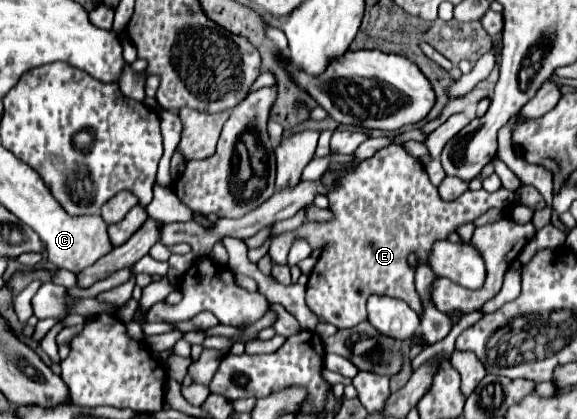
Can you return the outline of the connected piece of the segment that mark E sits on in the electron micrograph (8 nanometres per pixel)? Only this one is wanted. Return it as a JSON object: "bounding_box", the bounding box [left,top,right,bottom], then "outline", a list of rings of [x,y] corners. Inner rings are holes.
{"bounding_box":[272,146,514,328],"outline":[[[386,146],[340,176],[326,172],[322,184],[330,188],[326,196],[330,200],[332,220],[304,222],[292,232],[274,236],[272,260],[286,264],[294,240],[305,239],[313,250],[320,250],[320,258],[306,286],[306,302],[322,322],[330,322],[336,328],[352,328],[364,322],[366,300],[372,294],[400,298],[420,312],[420,300],[414,290],[416,266],[408,264],[408,256],[416,254],[418,264],[428,264],[434,242],[448,240],[458,226],[474,222],[488,208],[504,208],[514,202],[514,194],[506,188],[494,194],[484,188],[468,190],[464,196],[444,202],[428,178],[426,164],[406,154],[402,146]]]}

